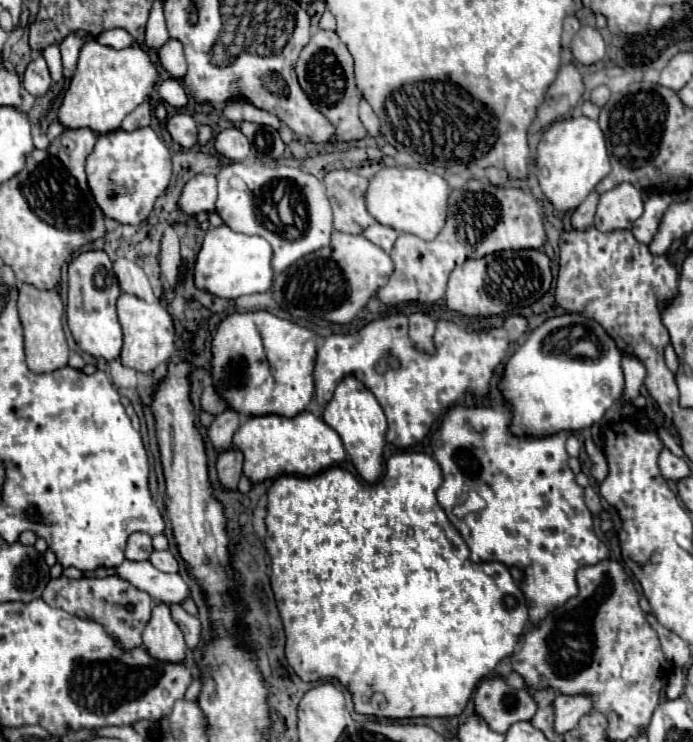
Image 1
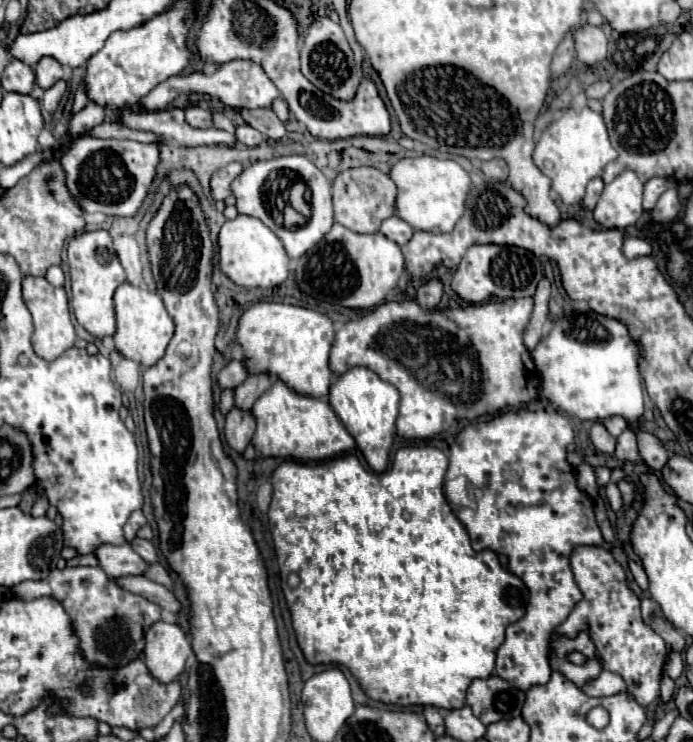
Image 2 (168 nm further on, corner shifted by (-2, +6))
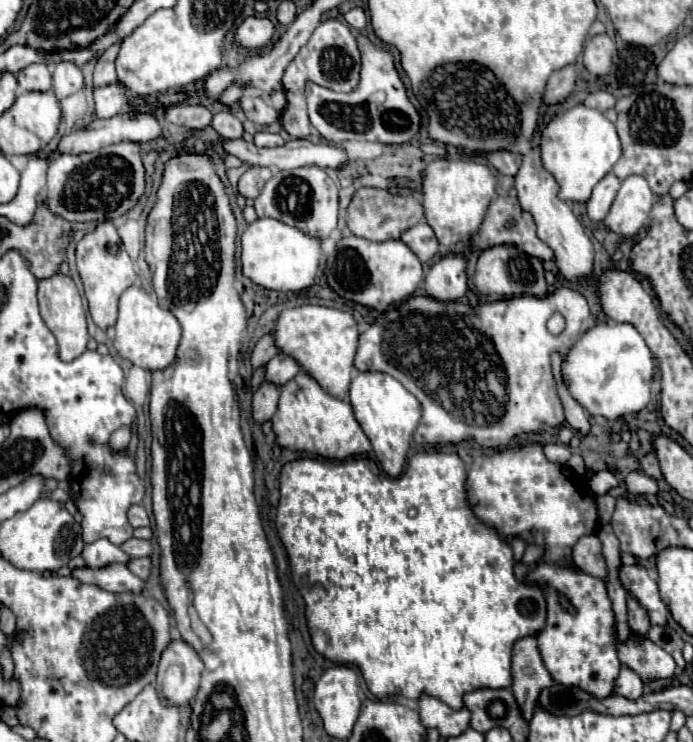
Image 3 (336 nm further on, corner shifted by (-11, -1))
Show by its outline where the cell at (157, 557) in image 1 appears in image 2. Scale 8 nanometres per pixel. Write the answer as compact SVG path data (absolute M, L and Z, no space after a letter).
M134 538L132 548L134 548L134 550L136 550L148 564L156 564L156 562L158 562L158 550L156 550L156 546L154 546L150 540Z

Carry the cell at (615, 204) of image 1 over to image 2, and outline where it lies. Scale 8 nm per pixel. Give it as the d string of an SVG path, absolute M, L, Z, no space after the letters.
M632 170L622 172L604 186L604 192L594 208L594 220L604 228L624 230L634 226L644 214L642 188L644 184Z

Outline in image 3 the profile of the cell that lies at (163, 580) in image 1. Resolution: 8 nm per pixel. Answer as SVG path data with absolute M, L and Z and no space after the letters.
M97 539L95 543L85 545L81 557L85 559L85 565L93 567L93 569L105 567L111 563L123 563L125 565L129 561L127 553L123 553L123 549L119 549L117 545L113 545L107 539Z

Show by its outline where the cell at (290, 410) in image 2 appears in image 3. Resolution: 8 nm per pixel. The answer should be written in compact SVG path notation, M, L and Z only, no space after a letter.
M303 369L281 387L279 407L271 421L273 421L273 431L277 435L277 443L293 451L309 451L311 455L327 459L347 459L371 451L371 443L363 433L361 425L357 423L351 403L329 395Z

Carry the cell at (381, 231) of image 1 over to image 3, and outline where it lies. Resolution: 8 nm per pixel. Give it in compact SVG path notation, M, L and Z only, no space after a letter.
M423 221L415 227L411 227L407 233L403 233L401 241L425 263L425 261L431 261L437 251L439 251L439 243L437 243L437 237L433 233L433 229Z

